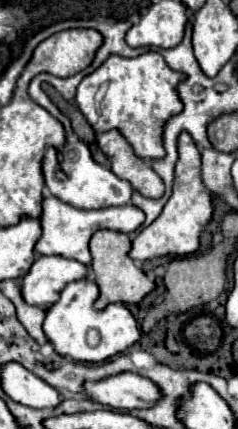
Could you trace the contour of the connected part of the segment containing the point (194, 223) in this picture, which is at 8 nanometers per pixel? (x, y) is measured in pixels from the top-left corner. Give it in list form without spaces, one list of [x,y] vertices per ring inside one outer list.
[[[182,131],[180,137],[178,137],[178,155],[180,155],[180,159],[176,163],[172,197],[168,199],[160,217],[150,227],[144,227],[138,233],[138,237],[132,241],[130,257],[134,261],[148,261],[148,259],[162,257],[162,255],[184,257],[184,255],[192,255],[192,253],[198,251],[200,233],[212,217],[212,197],[202,183],[200,149],[194,143],[194,139],[190,137],[190,133],[186,133],[186,131]]]

